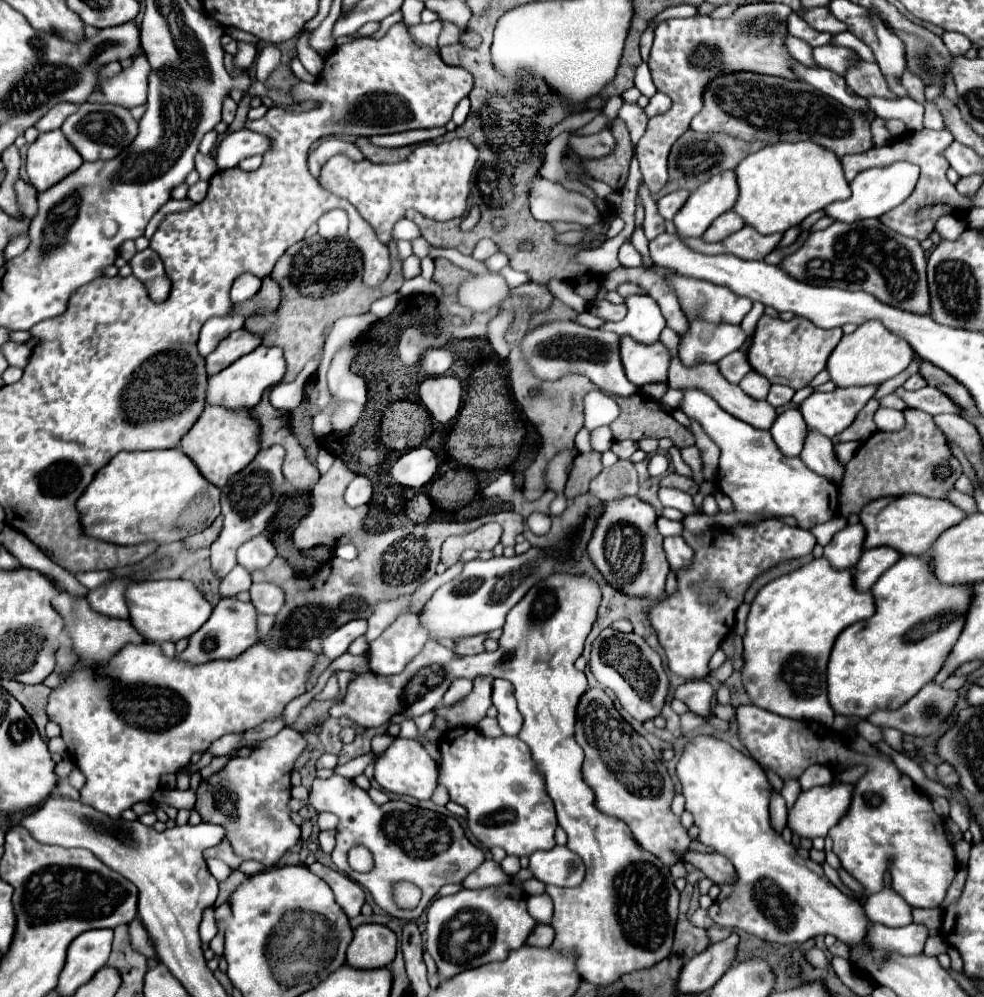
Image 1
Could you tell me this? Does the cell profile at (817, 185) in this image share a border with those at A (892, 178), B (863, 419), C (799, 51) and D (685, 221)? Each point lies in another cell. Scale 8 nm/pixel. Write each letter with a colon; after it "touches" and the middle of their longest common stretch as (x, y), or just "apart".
A: touches (841, 199)
B: apart
C: apart
D: touches (738, 188)

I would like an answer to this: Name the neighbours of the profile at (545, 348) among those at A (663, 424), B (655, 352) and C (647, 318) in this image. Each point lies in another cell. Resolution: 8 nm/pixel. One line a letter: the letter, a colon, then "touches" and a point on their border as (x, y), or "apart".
A: touches (629, 395)
B: touches (624, 368)
C: touches (610, 331)

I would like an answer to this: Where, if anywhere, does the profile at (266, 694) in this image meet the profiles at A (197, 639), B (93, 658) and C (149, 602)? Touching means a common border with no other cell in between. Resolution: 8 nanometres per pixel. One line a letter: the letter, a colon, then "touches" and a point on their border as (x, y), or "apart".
A: touches (218, 658)
B: touches (106, 660)
C: touches (153, 642)

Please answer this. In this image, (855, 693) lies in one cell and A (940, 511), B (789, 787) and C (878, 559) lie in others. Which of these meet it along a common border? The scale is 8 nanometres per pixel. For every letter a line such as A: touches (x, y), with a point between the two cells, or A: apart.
A: touches (915, 554)
B: apart
C: touches (884, 572)

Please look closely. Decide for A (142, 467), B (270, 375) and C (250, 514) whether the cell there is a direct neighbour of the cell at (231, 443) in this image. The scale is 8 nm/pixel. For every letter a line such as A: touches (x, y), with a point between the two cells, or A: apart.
A: touches (198, 468)
B: touches (228, 407)
C: touches (241, 469)

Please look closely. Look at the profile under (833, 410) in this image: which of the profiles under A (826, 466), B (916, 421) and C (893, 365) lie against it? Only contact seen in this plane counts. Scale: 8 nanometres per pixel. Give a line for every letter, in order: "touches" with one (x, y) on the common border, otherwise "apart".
A: touches (819, 432)
B: apart
C: touches (857, 385)

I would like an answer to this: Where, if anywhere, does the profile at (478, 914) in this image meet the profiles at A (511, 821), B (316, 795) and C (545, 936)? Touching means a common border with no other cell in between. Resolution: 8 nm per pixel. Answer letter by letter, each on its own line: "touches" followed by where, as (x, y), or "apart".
A: apart
B: touches (431, 901)
C: touches (530, 932)

